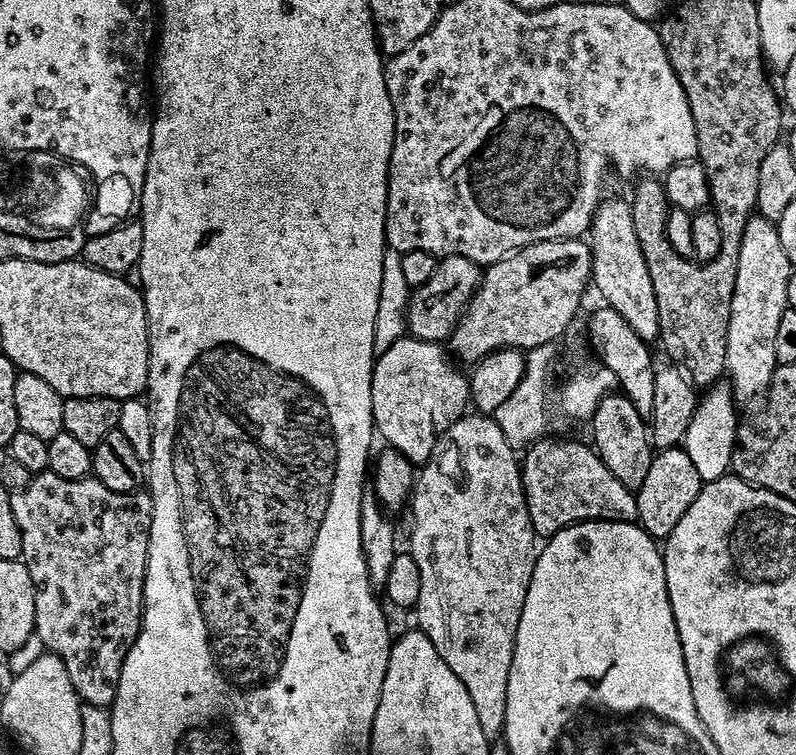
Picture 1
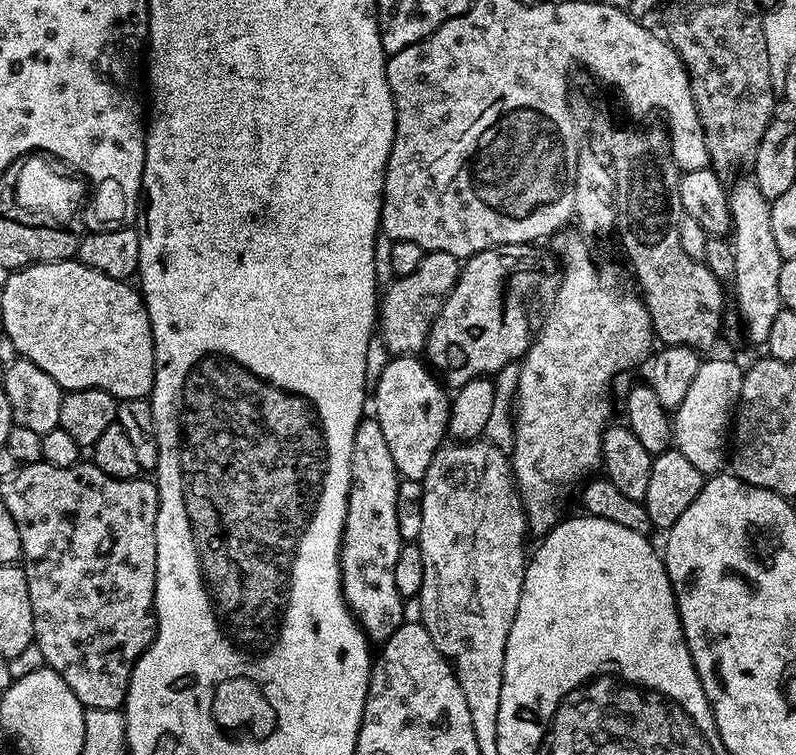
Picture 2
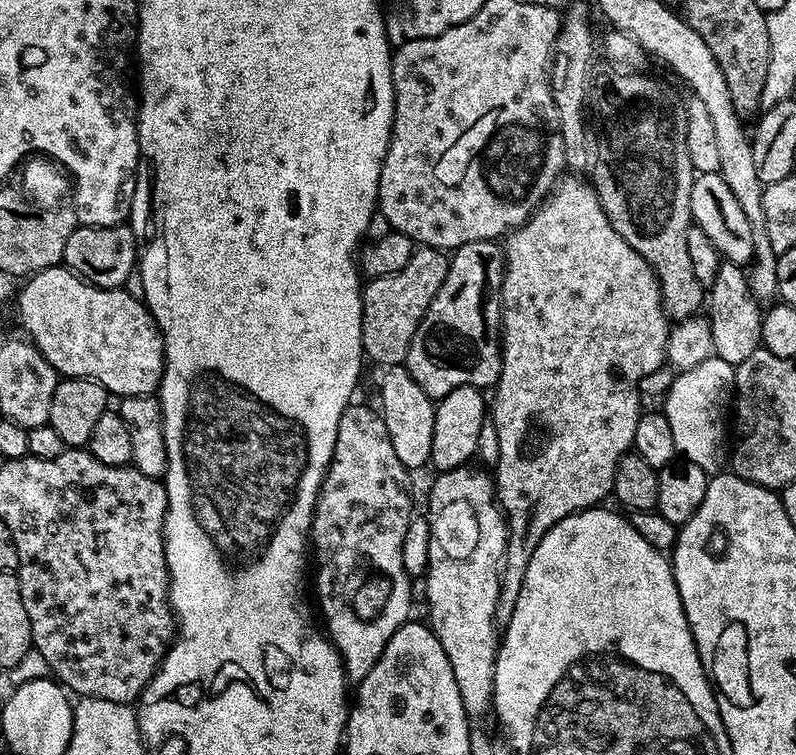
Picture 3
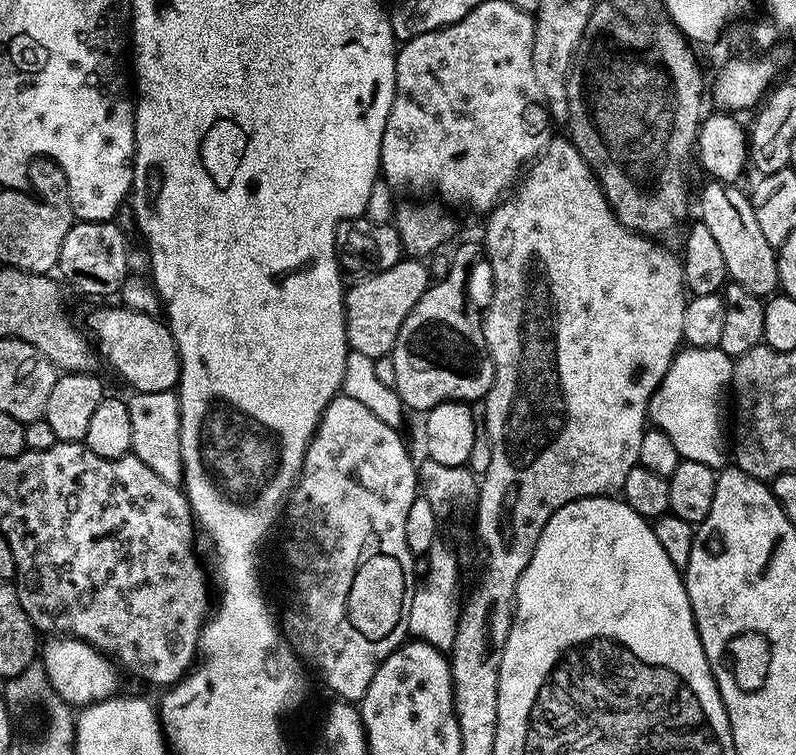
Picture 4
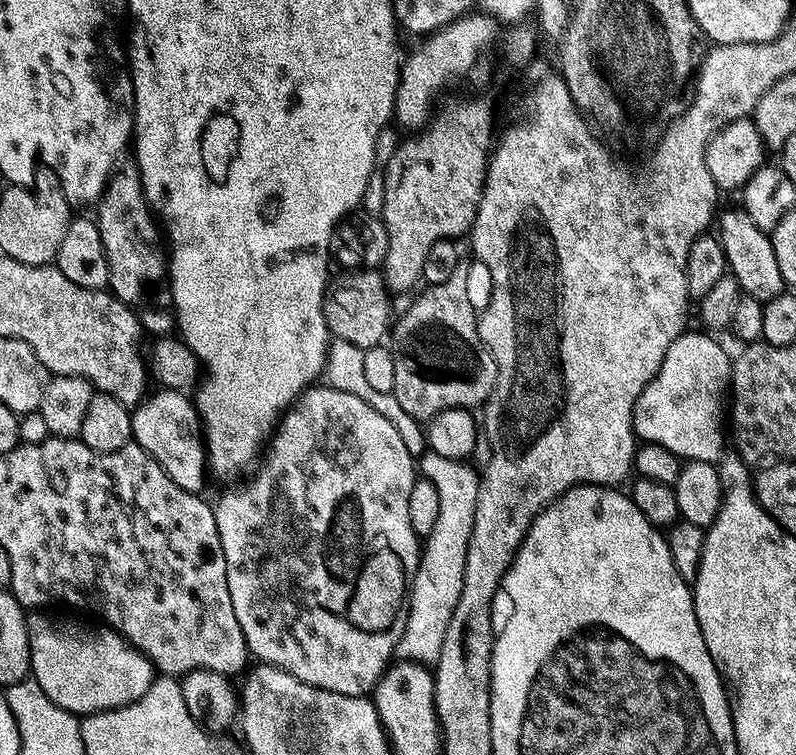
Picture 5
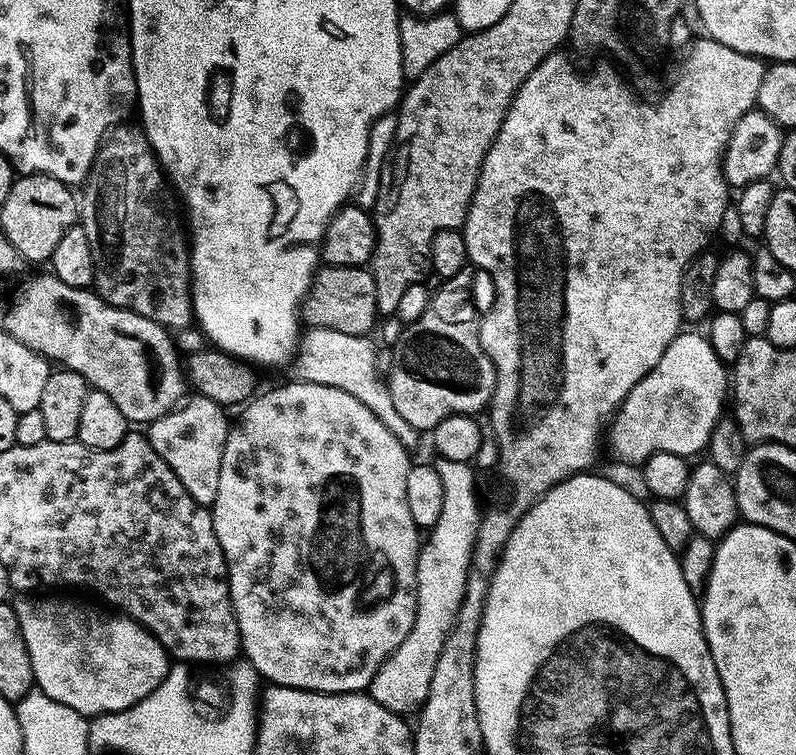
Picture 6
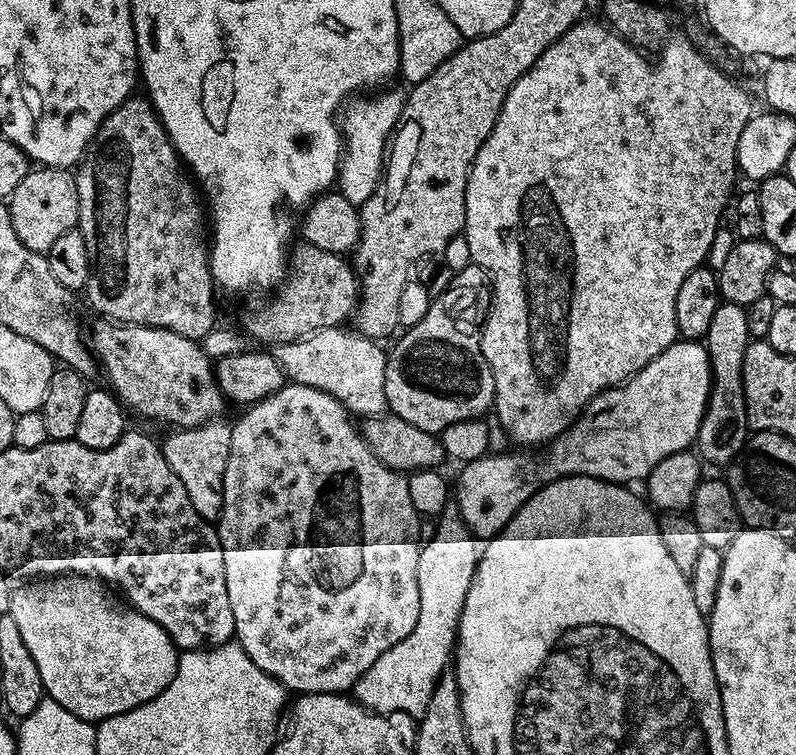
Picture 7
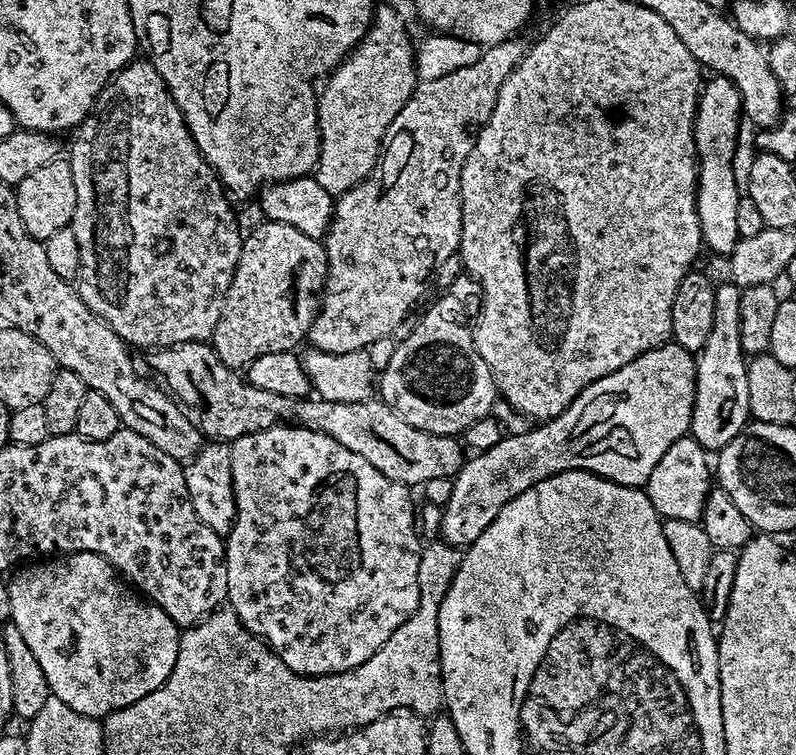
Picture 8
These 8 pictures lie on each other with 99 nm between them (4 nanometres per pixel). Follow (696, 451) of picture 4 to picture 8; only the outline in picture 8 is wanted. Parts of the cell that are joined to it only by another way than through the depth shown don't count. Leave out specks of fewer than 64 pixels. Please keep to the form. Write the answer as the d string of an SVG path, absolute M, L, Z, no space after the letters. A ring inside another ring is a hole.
M674 342L660 344L654 350L634 358L634 362L626 362L618 370L598 378L590 386L570 402L562 414L552 420L545 420L539 426L532 426L529 432L520 432L517 436L505 435L502 440L490 449L477 451L465 461L460 473L452 480L452 492L442 506L444 512L440 516L439 539L451 548L466 549L476 541L498 518L498 510L506 506L522 490L530 490L530 486L538 486L546 478L563 472L592 472L603 480L613 480L627 488L640 488L647 485L654 466L662 459L662 454L678 442L678 438L689 435L692 427L692 411L694 410L694 394L696 393L696 362L693 353L687 352Z

